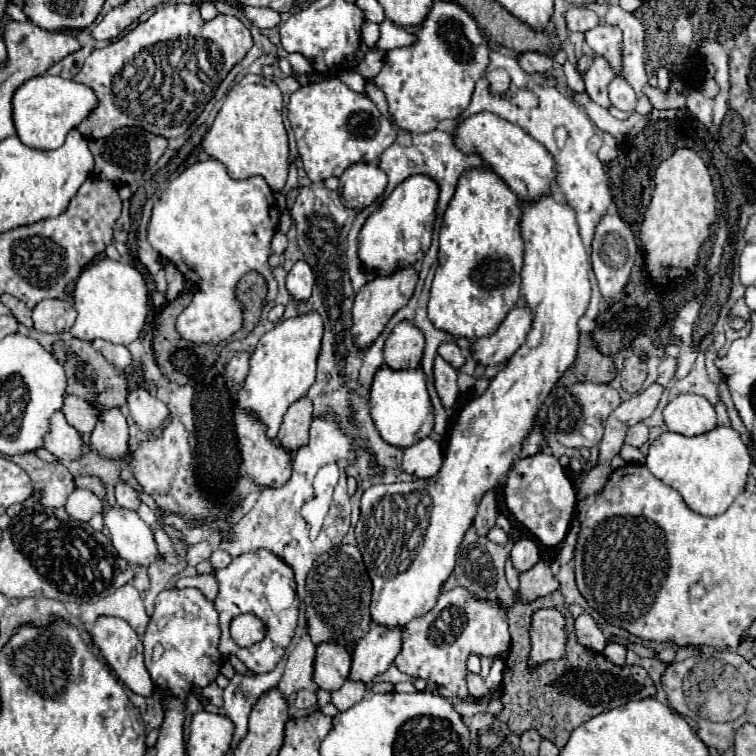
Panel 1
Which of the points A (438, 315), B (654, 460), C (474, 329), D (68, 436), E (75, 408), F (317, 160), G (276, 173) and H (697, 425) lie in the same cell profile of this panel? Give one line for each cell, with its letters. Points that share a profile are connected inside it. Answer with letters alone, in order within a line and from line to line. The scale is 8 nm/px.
A C
B
D
E
F
G
H

